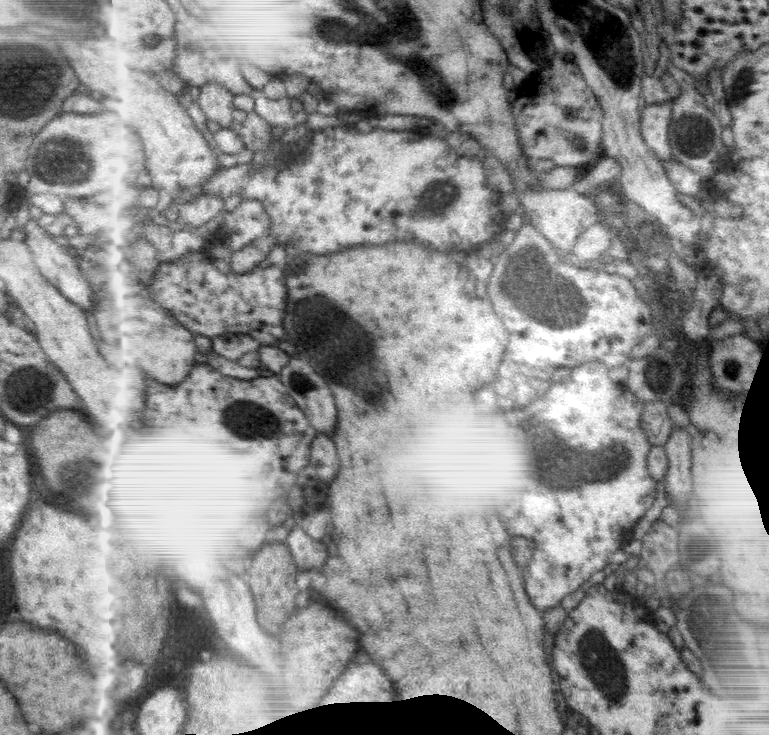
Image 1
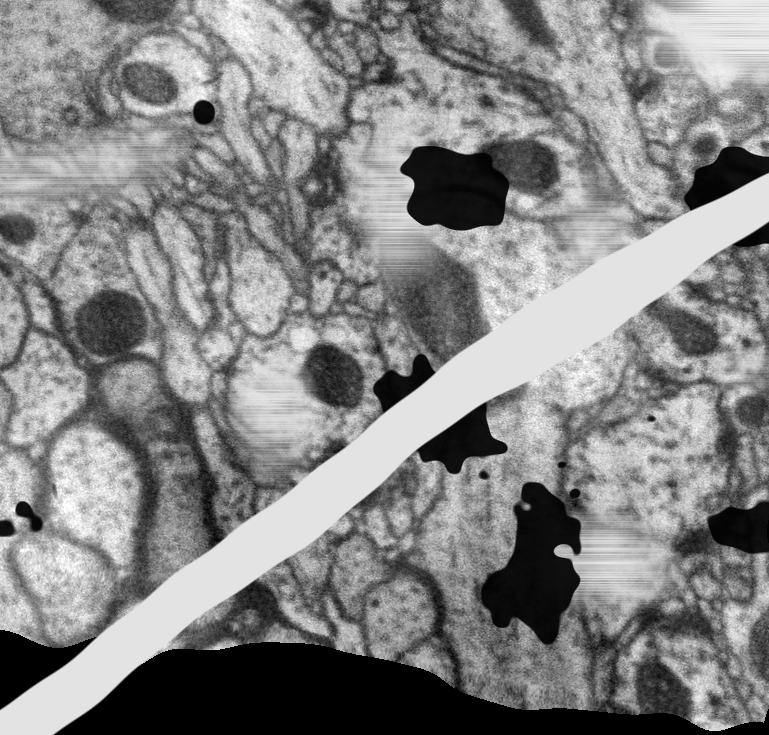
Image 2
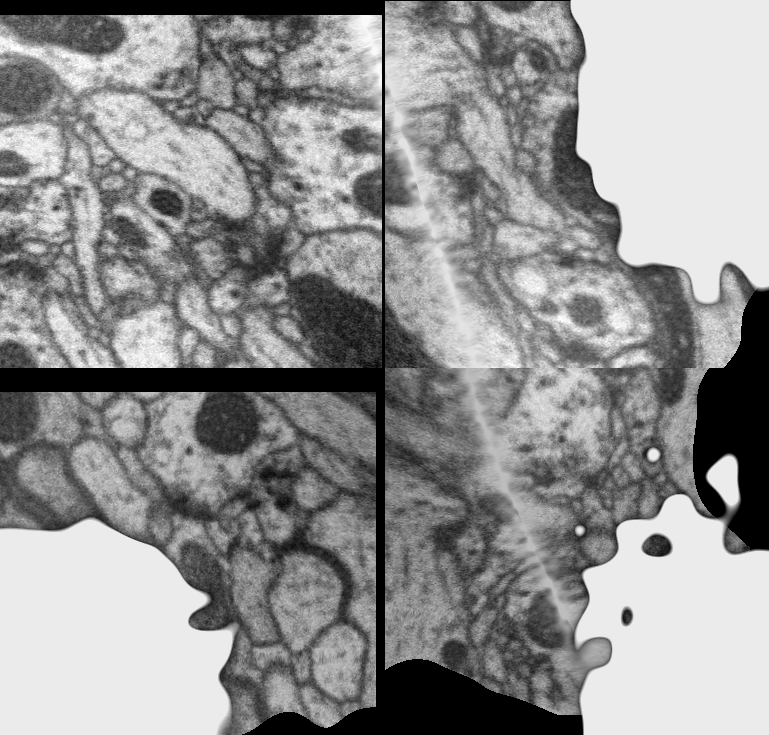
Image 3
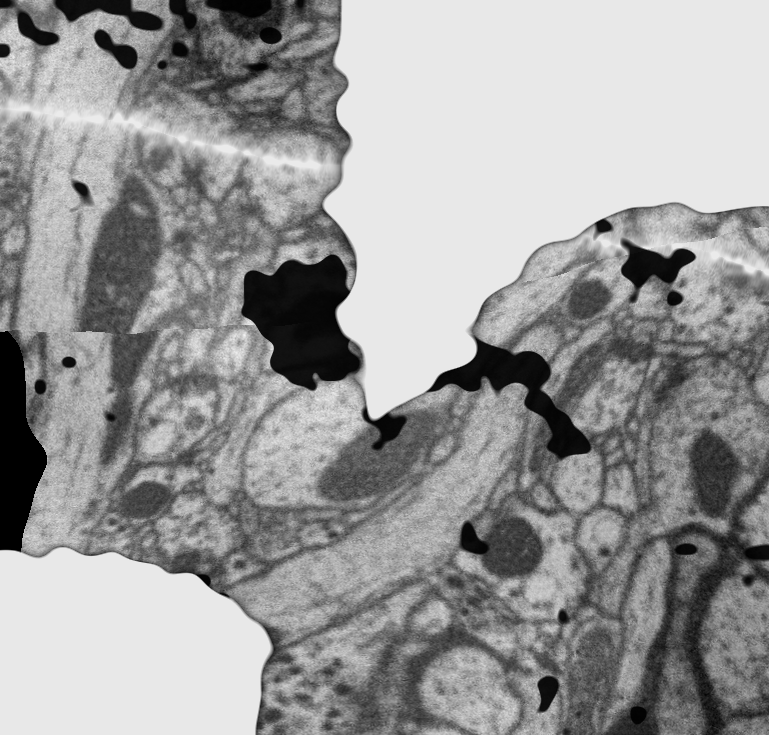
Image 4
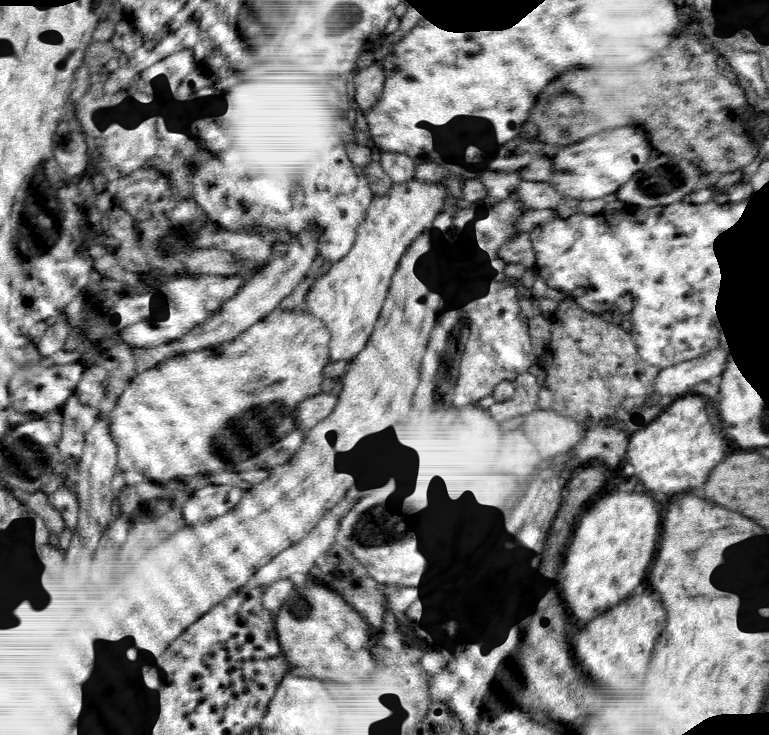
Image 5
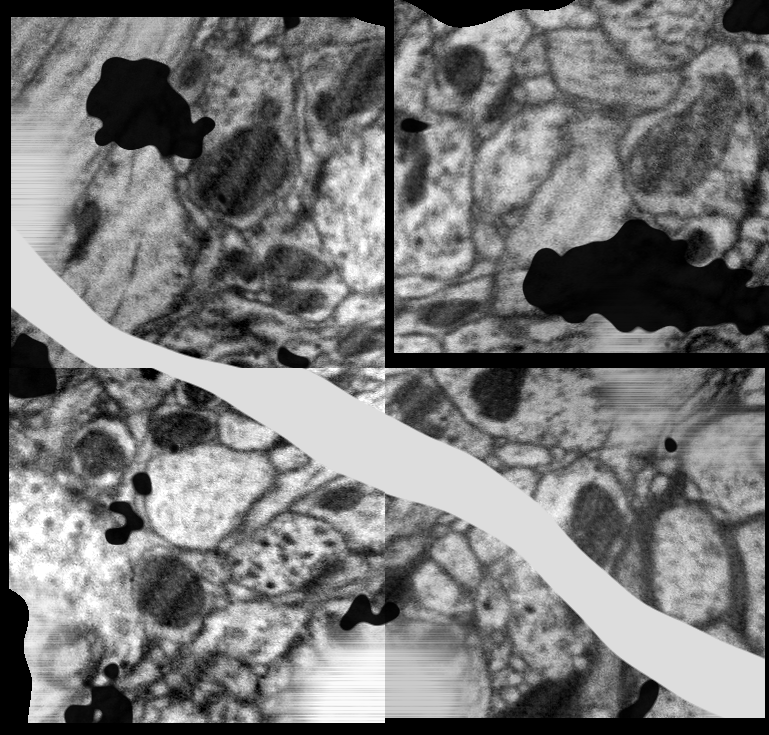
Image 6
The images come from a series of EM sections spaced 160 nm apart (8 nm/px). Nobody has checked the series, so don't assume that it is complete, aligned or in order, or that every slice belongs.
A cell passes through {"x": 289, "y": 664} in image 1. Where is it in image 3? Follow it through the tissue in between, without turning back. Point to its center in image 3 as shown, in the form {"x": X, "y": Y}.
{"x": 312, "y": 594}

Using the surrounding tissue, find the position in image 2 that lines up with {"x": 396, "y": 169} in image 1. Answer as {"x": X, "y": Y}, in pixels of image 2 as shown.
{"x": 500, "y": 116}

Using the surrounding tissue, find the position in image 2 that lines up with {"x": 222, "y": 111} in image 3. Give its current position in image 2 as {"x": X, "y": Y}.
{"x": 361, "y": 56}

